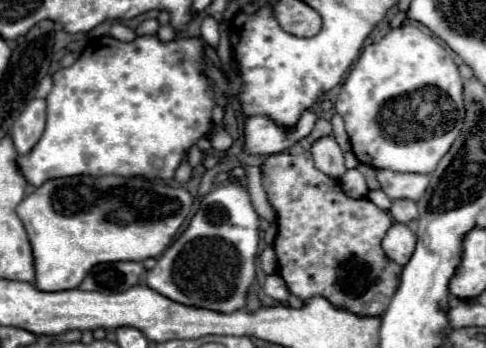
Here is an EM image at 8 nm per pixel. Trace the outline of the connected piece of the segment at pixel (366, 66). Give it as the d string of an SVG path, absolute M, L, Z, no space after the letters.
M406 21L402 27L392 29L378 43L368 45L350 71L334 109L344 119L352 151L360 163L372 165L376 169L428 175L436 169L438 161L450 151L452 143L460 135L466 117L462 97L464 81L448 49L436 43L434 38L436 36L431 31L420 31L416 25Z

